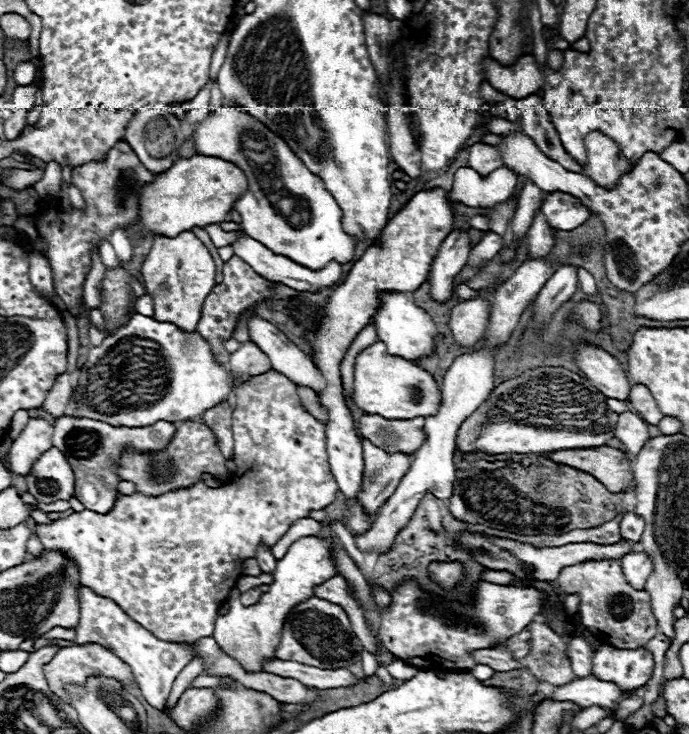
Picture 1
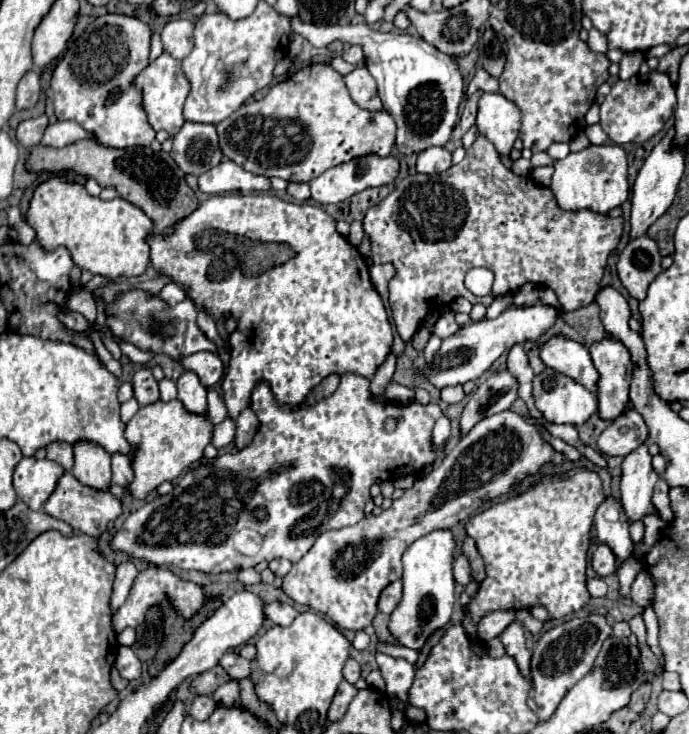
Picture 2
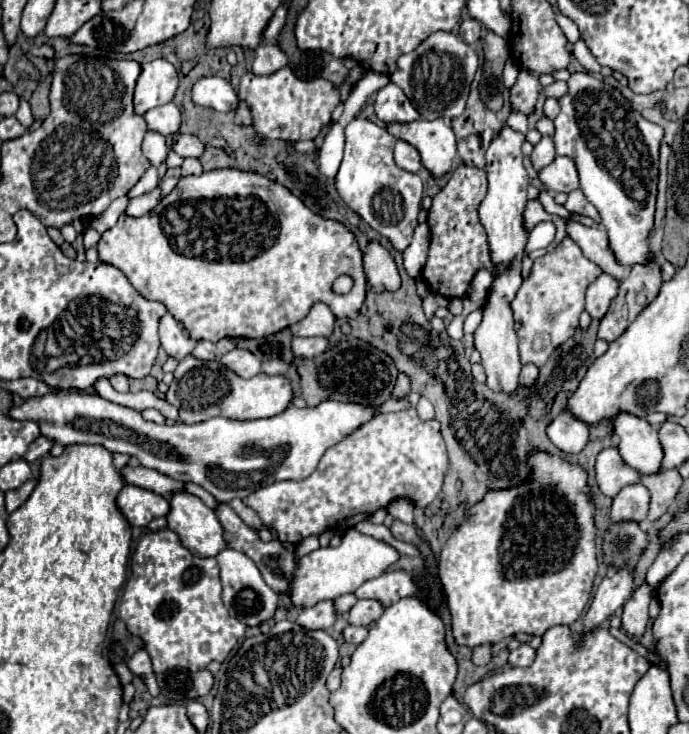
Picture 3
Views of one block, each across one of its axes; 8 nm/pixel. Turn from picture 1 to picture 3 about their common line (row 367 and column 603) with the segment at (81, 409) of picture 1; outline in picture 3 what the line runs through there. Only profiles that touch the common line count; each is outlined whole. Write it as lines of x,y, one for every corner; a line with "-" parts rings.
590,72
572,74
568,86
570,92
560,98
562,110
554,118
556,152
576,162
580,190
598,208
616,260
642,264
650,258
646,236
654,222
658,146
664,130
630,110
618,90
608,88

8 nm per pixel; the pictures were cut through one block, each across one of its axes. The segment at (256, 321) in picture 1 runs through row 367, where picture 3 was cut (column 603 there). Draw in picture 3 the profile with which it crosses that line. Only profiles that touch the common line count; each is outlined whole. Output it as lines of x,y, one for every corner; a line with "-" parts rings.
600,274
586,292
586,310
592,318
602,318
612,302
612,298
618,294
618,280
610,274

